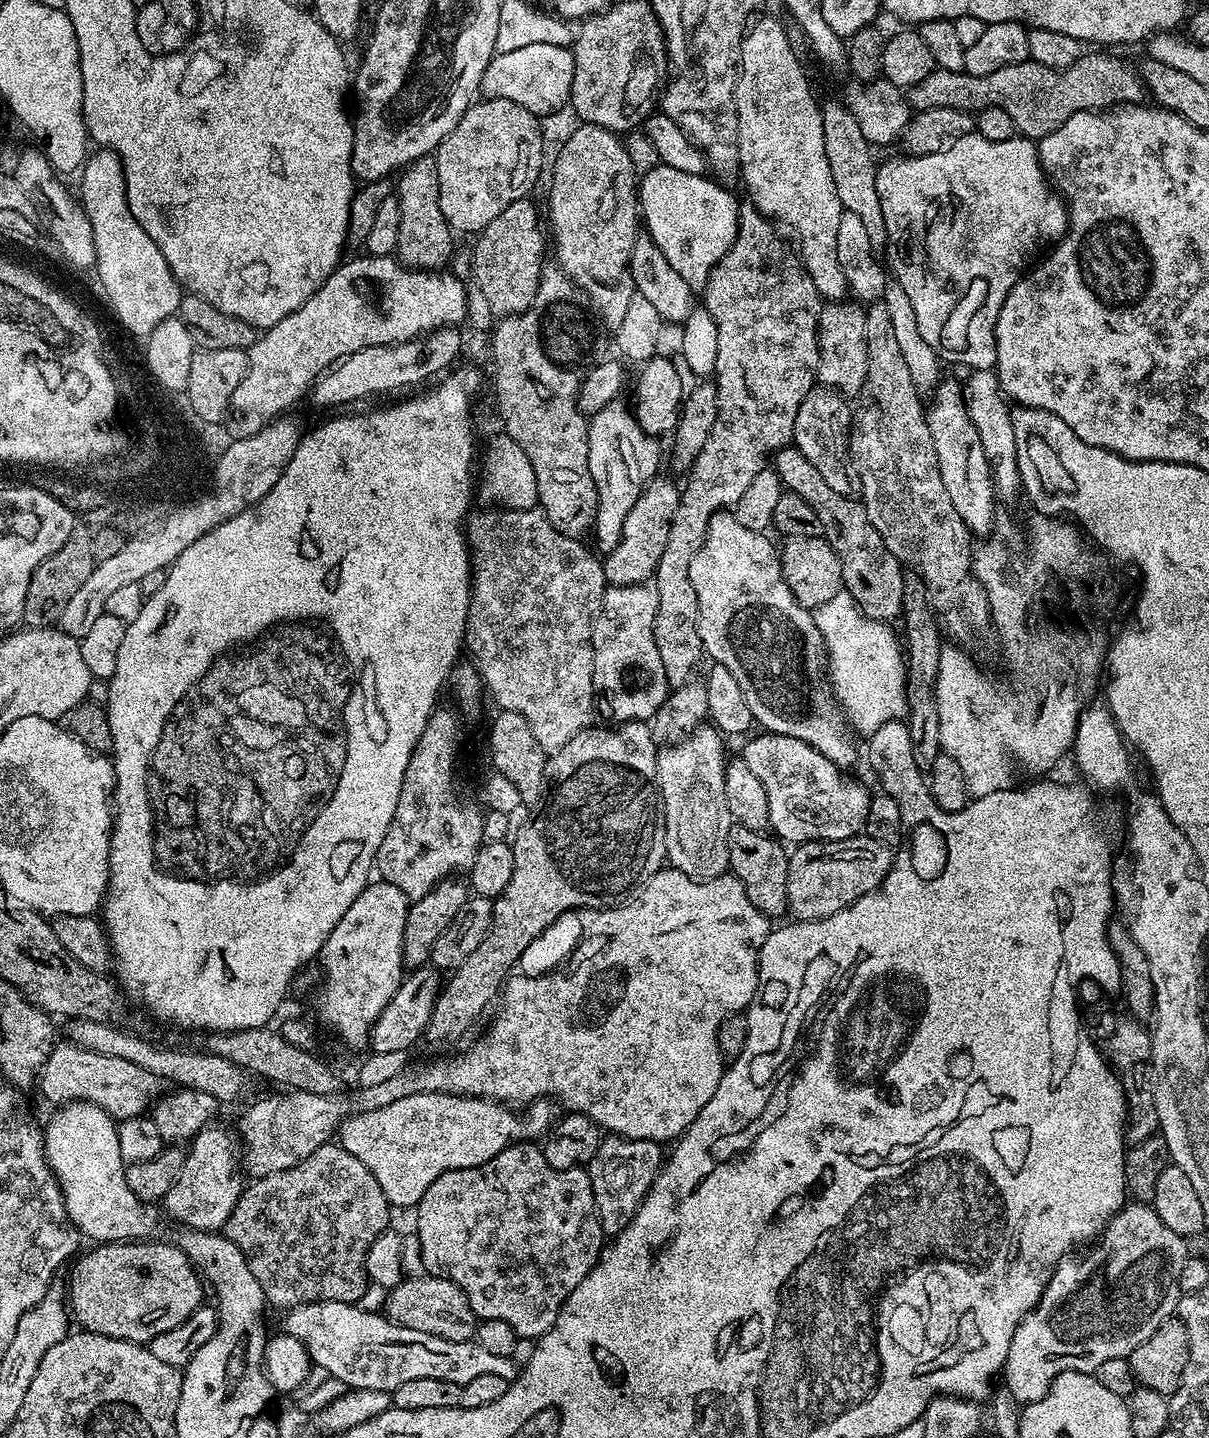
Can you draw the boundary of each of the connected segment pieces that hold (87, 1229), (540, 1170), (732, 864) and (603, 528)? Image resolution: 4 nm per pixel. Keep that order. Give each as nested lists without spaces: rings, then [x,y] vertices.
[[[73,1100],[55,1109],[56,1112],[43,1125],[44,1156],[48,1167],[56,1175],[66,1202],[68,1216],[81,1237],[92,1239],[92,1242],[136,1242],[148,1238],[156,1219],[162,1216],[161,1209],[155,1203],[145,1202],[133,1196],[126,1182],[126,1167],[122,1150],[118,1146],[117,1121],[106,1110],[99,1108],[88,1100]]]
[[[521,1142],[519,1144],[509,1144],[506,1150],[502,1150],[490,1162],[486,1162],[477,1168],[459,1168],[450,1170],[442,1174],[422,1194],[420,1203],[414,1209],[416,1215],[416,1225],[414,1231],[421,1243],[421,1256],[424,1262],[425,1273],[429,1276],[445,1276],[448,1280],[454,1281],[466,1294],[474,1314],[480,1320],[501,1320],[511,1326],[516,1331],[517,1337],[532,1336],[539,1338],[547,1334],[554,1326],[566,1298],[590,1274],[590,1270],[600,1260],[600,1254],[606,1247],[606,1237],[602,1226],[598,1222],[598,1214],[594,1206],[594,1190],[590,1186],[590,1178],[584,1168],[571,1168],[570,1170],[554,1170],[550,1162],[546,1162],[543,1147],[532,1142]]]
[[[733,823],[726,838],[726,850],[731,875],[736,876],[738,882],[742,882],[746,890],[746,898],[750,898],[754,906],[758,906],[763,916],[775,918],[785,915],[788,912],[789,849],[767,831],[750,830],[746,826]]]
[[[620,398],[611,400],[602,406],[602,410],[591,413],[588,420],[588,465],[590,478],[594,478],[594,486],[598,490],[594,548],[600,554],[612,552],[614,546],[618,546],[626,514],[630,514],[644,487],[661,471],[661,441],[641,430],[633,409],[629,405],[627,408],[622,401]]]

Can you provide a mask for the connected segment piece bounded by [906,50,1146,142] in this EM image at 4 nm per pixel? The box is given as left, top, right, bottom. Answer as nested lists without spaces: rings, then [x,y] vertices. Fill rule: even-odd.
[[[1104,50],[1089,52],[1064,69],[1040,65],[1031,59],[1002,66],[1002,70],[994,70],[994,74],[977,76],[966,71],[951,72],[935,67],[926,78],[922,78],[922,82],[907,89],[906,95],[916,112],[949,107],[975,114],[987,108],[1001,108],[1010,114],[1019,135],[1039,142],[1046,134],[1054,134],[1054,130],[1074,114],[1138,104],[1145,99],[1144,81],[1133,65],[1131,68],[1126,61],[1107,56]]]

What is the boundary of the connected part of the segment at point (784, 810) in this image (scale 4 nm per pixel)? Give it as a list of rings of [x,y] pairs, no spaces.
[[[761,731],[759,735],[745,746],[742,758],[766,790],[766,802],[770,806],[768,825],[785,845],[808,844],[812,840],[845,840],[863,833],[866,810],[870,810],[873,798],[873,793],[868,792],[866,785],[844,776],[848,774],[845,774],[837,764],[830,762],[821,752],[814,750],[814,746],[798,738],[765,731]]]

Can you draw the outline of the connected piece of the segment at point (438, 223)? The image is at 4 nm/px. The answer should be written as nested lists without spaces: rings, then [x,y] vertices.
[[[435,155],[420,156],[405,164],[399,176],[395,181],[395,197],[400,204],[395,255],[406,268],[443,269],[447,265],[444,263],[452,256],[454,233],[446,222],[446,214],[442,214],[438,194],[438,162]]]

